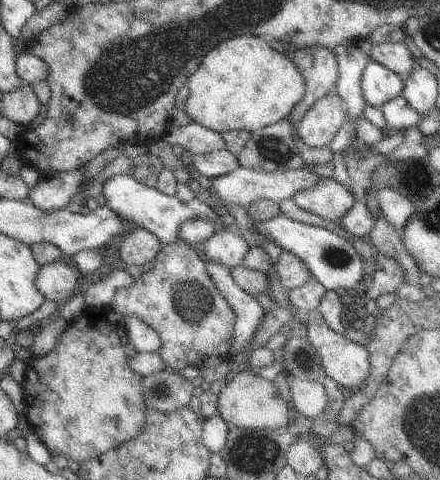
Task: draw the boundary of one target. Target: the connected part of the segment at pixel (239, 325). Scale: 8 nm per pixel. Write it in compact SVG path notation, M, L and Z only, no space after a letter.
M204 258L208 274L223 297L232 305L236 313L233 330L233 344L237 348L246 347L255 335L264 318L264 309L250 294L244 292L232 278L231 269L220 263Z

